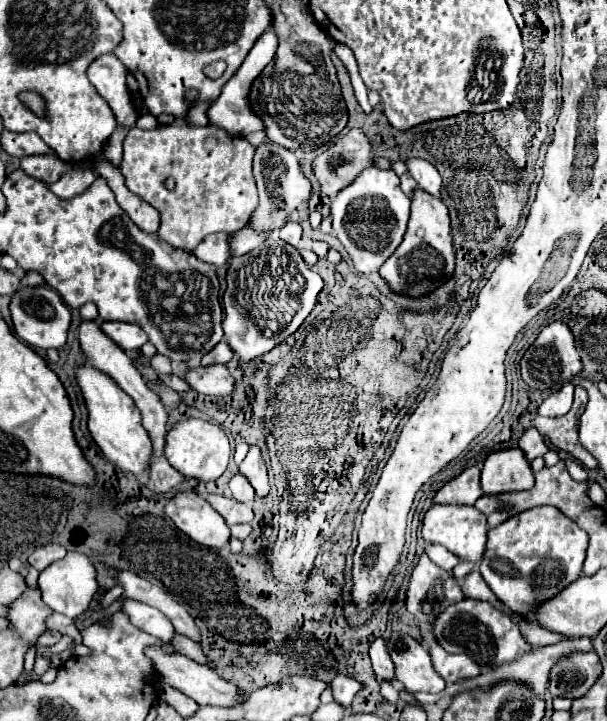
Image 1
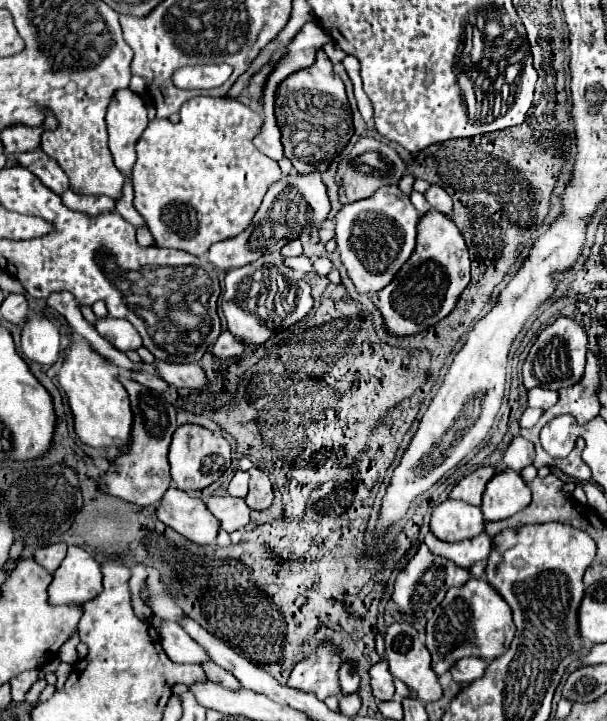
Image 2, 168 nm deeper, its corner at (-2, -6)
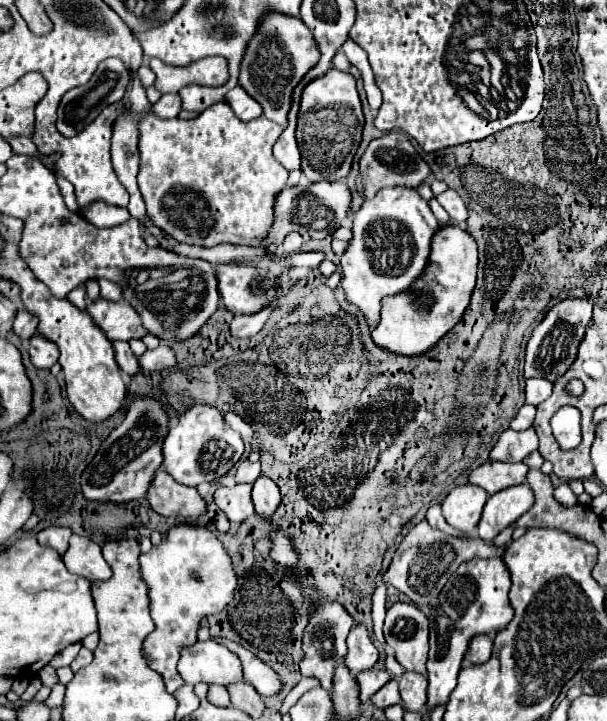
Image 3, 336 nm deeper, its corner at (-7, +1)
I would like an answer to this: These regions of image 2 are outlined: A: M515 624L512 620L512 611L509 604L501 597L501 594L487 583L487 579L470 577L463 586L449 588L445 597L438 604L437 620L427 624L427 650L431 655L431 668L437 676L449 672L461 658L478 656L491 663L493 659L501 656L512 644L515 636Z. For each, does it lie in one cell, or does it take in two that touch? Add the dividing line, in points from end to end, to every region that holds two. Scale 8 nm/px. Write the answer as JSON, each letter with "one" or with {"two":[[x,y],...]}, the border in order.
{"A":"one"}

